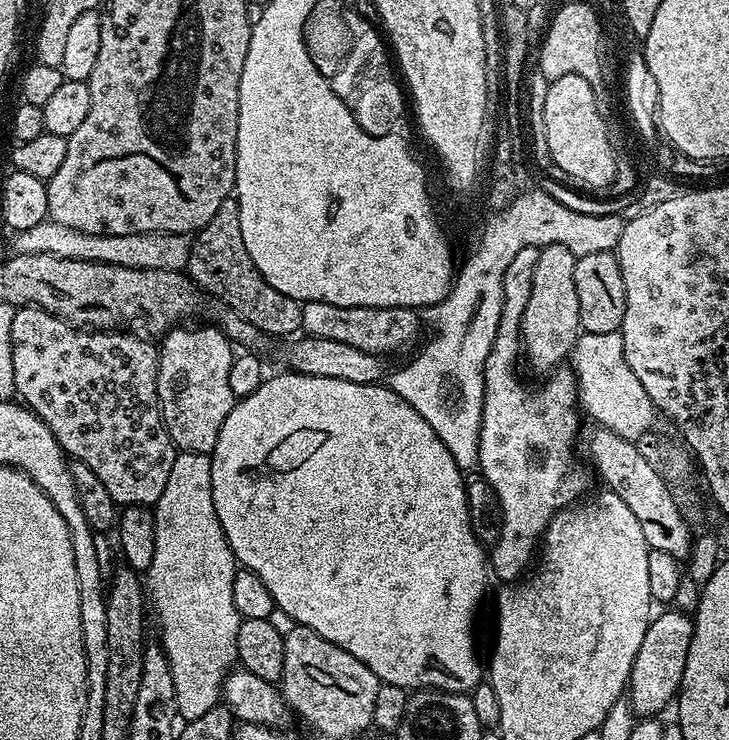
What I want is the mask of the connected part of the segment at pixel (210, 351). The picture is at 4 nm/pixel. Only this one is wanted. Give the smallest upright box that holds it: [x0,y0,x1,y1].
[156,326,238,453]

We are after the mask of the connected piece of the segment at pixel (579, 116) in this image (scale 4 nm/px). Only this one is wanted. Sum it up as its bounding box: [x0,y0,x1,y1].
[539,74,618,190]

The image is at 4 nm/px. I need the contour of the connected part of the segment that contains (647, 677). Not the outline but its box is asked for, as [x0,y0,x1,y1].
[627,608,693,718]

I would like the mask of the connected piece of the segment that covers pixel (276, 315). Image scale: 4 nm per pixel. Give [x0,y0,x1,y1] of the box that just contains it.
[186,198,301,338]

